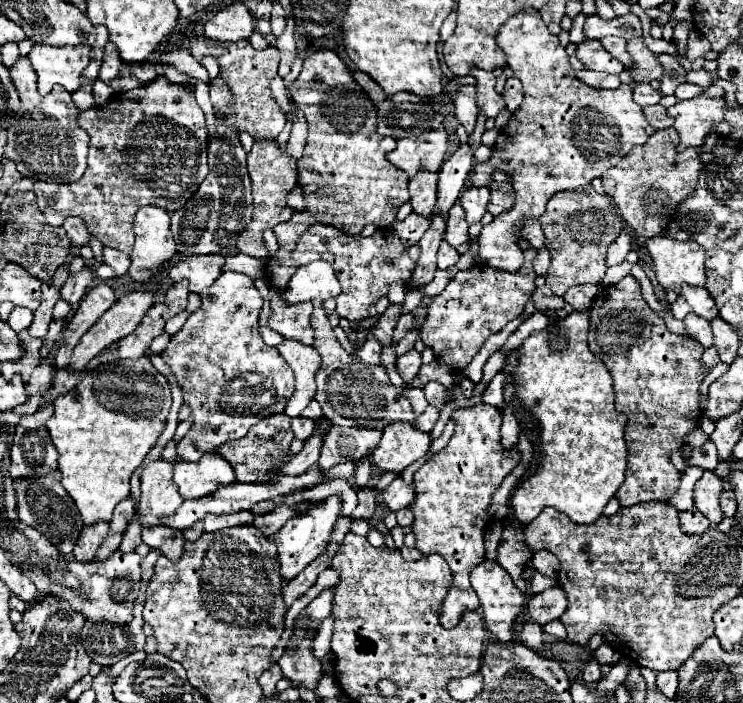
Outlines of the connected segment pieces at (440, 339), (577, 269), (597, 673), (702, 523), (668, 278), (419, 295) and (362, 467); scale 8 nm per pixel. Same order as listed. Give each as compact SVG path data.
M537 249L525 250L523 269L515 273L497 271L489 265L474 266L455 273L443 293L435 295L427 307L427 319L421 327L421 339L435 351L435 357L447 363L451 369L465 369L477 355L485 339L501 331L511 319L515 319L535 289L533 261Z
M591 185L577 191L555 193L549 199L547 211L541 215L539 223L545 233L545 245L551 251L551 269L545 279L555 295L563 295L573 285L601 283L607 269L607 247L623 229L623 219L617 213L611 197L597 193Z
M593 659L583 671L583 681L589 685L589 683L597 683L599 679L601 679L601 669L599 669L599 663Z
M689 509L689 511L683 511L679 513L679 519L681 519L681 529L685 529L685 533L705 533L709 529L709 519L699 513L697 509Z
M661 235L647 239L647 249L661 287L681 293L685 283L695 287L705 285L705 251L695 241L677 241Z
M408 290L405 294L405 300L403 303L403 309L401 309L401 314L404 315L405 313L412 312L421 303L423 297L423 290Z
M369 459L367 461L359 461L357 469L355 469L355 485L359 489L365 487L367 481L369 481L369 477L371 477L371 463L369 463Z

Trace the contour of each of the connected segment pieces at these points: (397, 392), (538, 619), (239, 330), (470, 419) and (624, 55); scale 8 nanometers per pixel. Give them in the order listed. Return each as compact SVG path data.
M319 299L312 300L313 311L311 313L311 327L315 331L313 347L321 355L321 367L315 373L317 383L317 395L315 399L323 407L323 415L329 417L335 425L347 425L347 427L369 427L369 429L383 429L385 425L393 421L407 421L413 423L417 419L411 403L405 399L403 389L395 387L385 369L379 365L375 375L353 375L351 363L355 361L353 355L349 355L339 341L335 339L333 327L329 325L329 319L323 311L323 302Z
M557 585L553 589L547 589L539 595L533 595L529 605L521 611L519 615L519 623L523 625L525 621L535 621L539 625L545 625L553 619L559 619L561 613L567 609L567 599L563 589Z
M225 271L209 289L205 289L205 293L201 293L201 307L185 321L183 329L171 337L167 349L161 353L163 361L171 367L183 391L183 401L191 409L193 417L191 429L177 443L179 459L199 461L201 453L213 451L215 447L231 439L241 439L243 435L247 435L251 425L255 425L263 417L283 413L287 399L293 395L293 371L289 369L281 353L275 347L269 347L259 333L257 315L261 307L263 299L255 289L253 279L241 273Z
M479 403L467 409L453 411L457 423L455 433L445 449L433 455L417 473L415 473L415 491L417 501L411 507L415 521L413 533L417 537L417 549L423 555L439 553L451 567L453 585L451 591L459 597L469 599L445 599L441 607L441 625L457 625L463 611L475 611L479 601L469 583L469 573L475 565L483 561L485 553L485 533L491 527L493 517L489 515L489 505L493 493L499 489L503 479L521 463L521 453L517 447L505 449L501 443L501 421L503 415L497 407Z
M603 37L601 43L615 59L619 59L625 65L625 69L633 69L633 59L627 51L627 41L625 39L621 39L621 37Z

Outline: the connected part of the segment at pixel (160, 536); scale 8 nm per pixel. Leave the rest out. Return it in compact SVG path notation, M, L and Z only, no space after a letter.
M157 527L157 529L143 529L143 543L151 549L161 551L165 557L179 561L183 553L183 533L171 527Z

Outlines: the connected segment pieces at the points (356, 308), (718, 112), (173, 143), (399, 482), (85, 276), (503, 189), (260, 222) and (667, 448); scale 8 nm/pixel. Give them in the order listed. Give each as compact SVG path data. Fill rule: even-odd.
M315 223L303 233L301 243L293 251L293 259L297 261L297 265L305 265L317 259L325 259L327 263L331 263L343 289L337 297L339 317L345 317L349 321L361 321L369 317L367 307L379 297L387 295L387 289L393 281L405 283L413 275L413 267L419 259L419 253L419 245L401 245L399 237L391 229L377 229L371 237L349 237L331 225Z
M693 97L687 101L677 101L667 109L675 117L675 129L685 147L701 147L709 133L715 133L717 125L725 119L725 99L723 97Z
M157 77L139 89L119 93L119 99L97 105L93 109L81 111L77 115L77 125L85 129L91 137L89 167L79 181L55 183L55 181L35 181L33 189L37 193L37 207L43 211L49 225L63 225L65 217L81 217L93 237L97 237L105 247L131 253L133 249L133 217L143 205L159 205L167 211L181 209L189 197L197 191L197 185L207 177L207 125L205 113L195 101L195 95L185 87L171 83L165 77ZM157 113L175 115L179 119L179 133L157 133Z
M397 477L393 483L389 483L383 489L383 501L387 503L387 507L391 511L399 511L399 509L407 507L413 499L415 499L413 489L401 477Z
M85 267L81 273L77 275L69 275L69 279L65 281L65 285L61 287L61 297L71 305L77 307L81 297L87 293L87 289L93 283L93 273L89 267Z
M493 181L489 185L491 189L491 201L487 205L487 211L497 217L501 215L503 211L507 211L509 207L513 207L513 201L515 201L515 189L511 183L497 183Z
M257 139L253 143L253 149L247 153L247 169L253 183L253 219L247 225L245 233L237 237L237 247L245 255L253 255L259 259L267 259L269 253L263 247L263 231L273 229L275 225L291 219L291 209L287 205L289 191L297 185L297 171L293 169L295 159L287 153L287 149L281 149L275 139Z
M633 275L623 277L617 285L603 287L591 305L589 315L591 315L589 347L597 357L601 357L601 361L605 363L613 377L617 411L629 417L625 429L625 441L629 451L627 473L615 497L619 499L621 507L631 507L645 501L667 501L675 495L681 481L681 473L671 463L671 453L685 445L685 435L691 433L701 419L699 387L705 375L709 373L709 369L705 369L701 361L705 349L689 335L675 335L667 331L663 319L643 299L641 285Z

